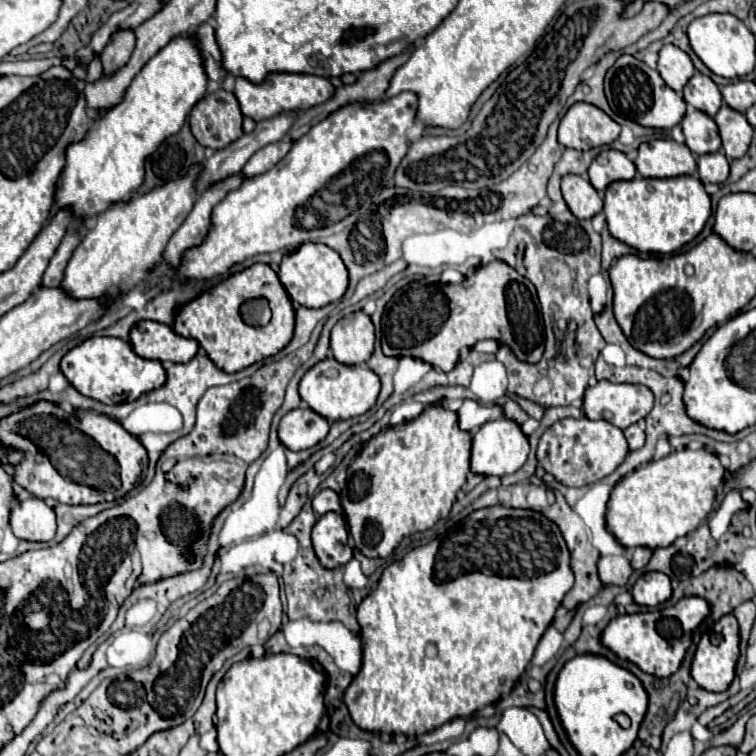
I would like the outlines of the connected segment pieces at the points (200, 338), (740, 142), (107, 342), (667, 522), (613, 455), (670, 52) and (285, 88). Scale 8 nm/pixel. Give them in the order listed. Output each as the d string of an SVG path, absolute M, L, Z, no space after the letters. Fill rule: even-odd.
M256 263L244 271L232 273L206 293L200 293L196 299L180 305L176 309L172 329L182 337L196 339L218 369L236 373L256 361L276 355L288 345L294 333L294 307L276 271L270 265ZM246 295L266 295L266 299L270 299L270 307L274 307L274 319L270 319L270 327L258 327L258 331L254 331L254 327L246 327L238 313L240 301L246 301Z
M724 103L720 107L720 111L714 115L714 121L720 127L722 147L726 151L726 157L728 159L742 157L748 151L748 145L750 145L752 133L754 133L746 115Z
M90 337L82 341L62 357L60 371L78 393L106 405L134 401L142 393L148 393L166 381L162 363L138 357L132 347L118 337Z
M682 449L650 461L626 475L612 491L608 503L608 527L624 547L668 547L678 537L698 529L714 511L716 491L724 483L726 469L708 449Z
M588 417L562 419L548 427L546 433L540 437L538 461L562 485L582 487L614 473L626 459L628 451L630 449L622 429L610 425L608 421L592 421Z
M668 43L660 49L658 73L662 75L666 85L672 87L680 95L686 81L694 75L694 65L692 65L692 59L688 53L684 53L680 47Z
M268 73L262 83L252 83L244 77L236 77L236 87L234 87L234 95L240 103L242 113L252 117L254 121L274 117L282 111L310 109L322 103L322 99L330 99L332 93L334 93L334 87L330 85L328 79L318 75L302 75L302 73Z

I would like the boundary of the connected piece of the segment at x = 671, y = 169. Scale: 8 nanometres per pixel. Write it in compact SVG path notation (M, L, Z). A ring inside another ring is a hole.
M652 139L638 147L634 161L642 177L674 177L692 175L696 171L696 155L674 139Z

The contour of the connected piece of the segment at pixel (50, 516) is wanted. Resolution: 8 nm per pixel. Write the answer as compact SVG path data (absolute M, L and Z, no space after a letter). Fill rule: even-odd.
M28 497L12 507L10 527L18 539L50 541L56 533L56 517L42 499Z

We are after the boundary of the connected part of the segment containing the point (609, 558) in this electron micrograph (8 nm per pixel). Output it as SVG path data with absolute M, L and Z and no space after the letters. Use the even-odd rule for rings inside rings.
M626 553L622 555L604 555L598 561L598 575L604 585L626 585L632 575L632 565Z

